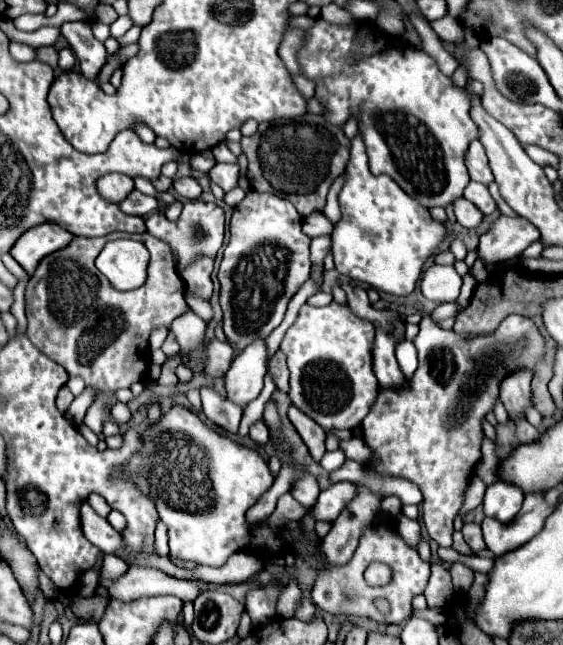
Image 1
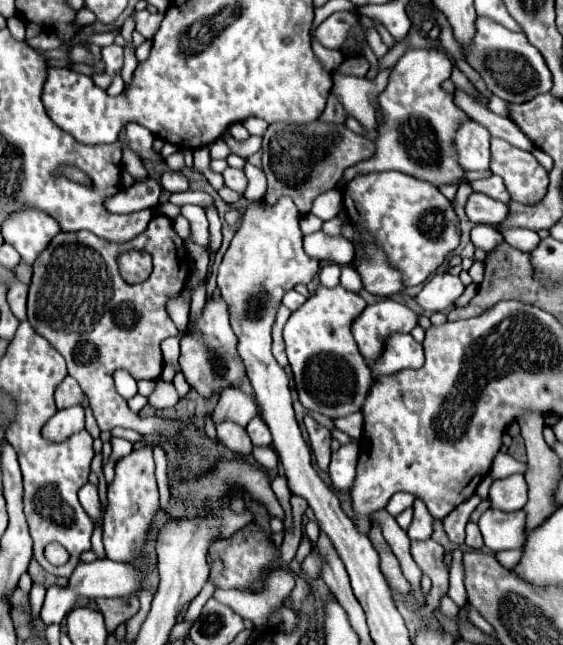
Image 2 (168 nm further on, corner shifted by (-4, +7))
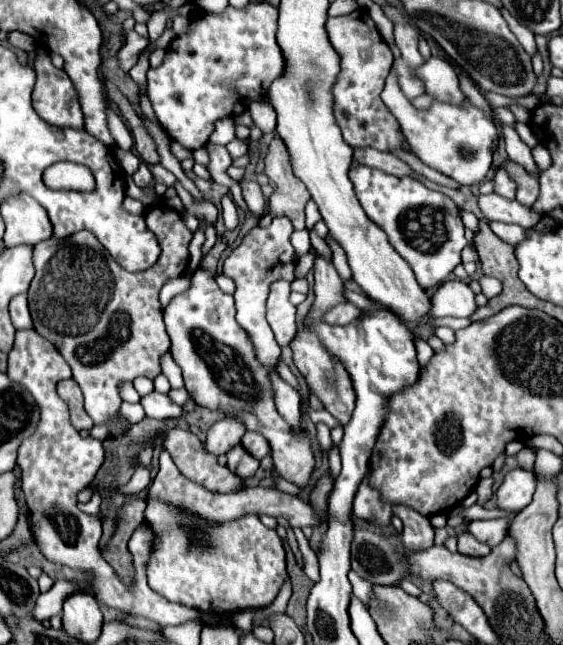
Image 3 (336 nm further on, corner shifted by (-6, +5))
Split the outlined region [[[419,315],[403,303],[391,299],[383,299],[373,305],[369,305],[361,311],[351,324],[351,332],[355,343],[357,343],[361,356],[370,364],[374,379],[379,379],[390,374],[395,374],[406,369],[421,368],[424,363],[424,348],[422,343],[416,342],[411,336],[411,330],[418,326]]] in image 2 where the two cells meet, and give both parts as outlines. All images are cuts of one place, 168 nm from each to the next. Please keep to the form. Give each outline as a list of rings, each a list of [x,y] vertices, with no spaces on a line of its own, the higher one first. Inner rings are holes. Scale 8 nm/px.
[[[383,299],[361,311],[351,324],[351,332],[361,356],[373,364],[383,353],[384,340],[391,333],[411,333],[419,315],[403,303]]]
[[[391,333],[384,340],[383,353],[370,365],[374,379],[395,374],[406,369],[421,368],[424,348],[410,333]]]

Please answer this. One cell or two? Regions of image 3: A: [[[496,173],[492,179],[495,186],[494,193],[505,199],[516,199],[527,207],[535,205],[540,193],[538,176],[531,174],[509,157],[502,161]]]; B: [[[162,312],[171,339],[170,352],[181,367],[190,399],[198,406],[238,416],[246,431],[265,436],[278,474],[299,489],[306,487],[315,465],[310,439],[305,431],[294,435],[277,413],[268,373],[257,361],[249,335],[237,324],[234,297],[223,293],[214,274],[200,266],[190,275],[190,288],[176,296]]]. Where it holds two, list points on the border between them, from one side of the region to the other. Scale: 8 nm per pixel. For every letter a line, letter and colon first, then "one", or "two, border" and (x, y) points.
A: two, border (499, 167), (514, 182), (516, 198)
B: one

